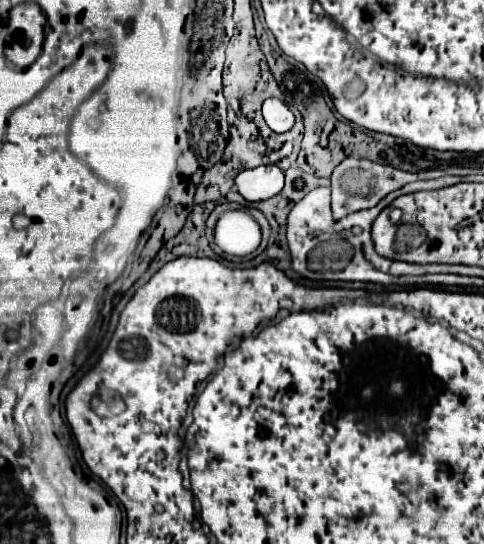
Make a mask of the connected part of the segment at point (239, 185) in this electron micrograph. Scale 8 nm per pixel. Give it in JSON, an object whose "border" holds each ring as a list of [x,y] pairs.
{"border":[[[276,165],[246,169],[236,177],[236,191],[250,203],[264,201],[284,189],[284,171]]]}

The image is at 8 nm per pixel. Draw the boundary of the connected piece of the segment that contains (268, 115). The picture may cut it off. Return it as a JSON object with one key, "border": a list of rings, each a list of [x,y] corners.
{"border":[[[266,99],[262,105],[262,113],[268,127],[276,133],[286,133],[294,127],[294,115],[280,99]]]}

